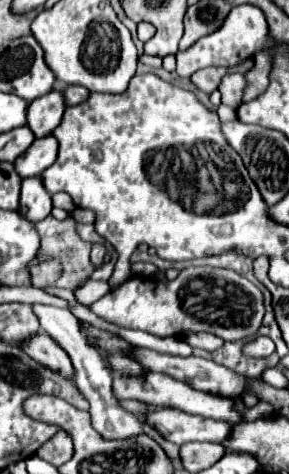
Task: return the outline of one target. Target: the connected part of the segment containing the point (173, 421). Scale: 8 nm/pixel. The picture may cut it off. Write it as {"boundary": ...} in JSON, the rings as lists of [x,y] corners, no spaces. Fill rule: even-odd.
{"boundary":[[[166,408],[148,414],[148,418],[150,422],[154,422],[154,428],[164,434],[164,438],[168,438],[178,446],[194,440],[226,442],[234,428],[234,424],[226,420],[202,418],[202,416],[192,416],[180,410],[166,410]]]}

